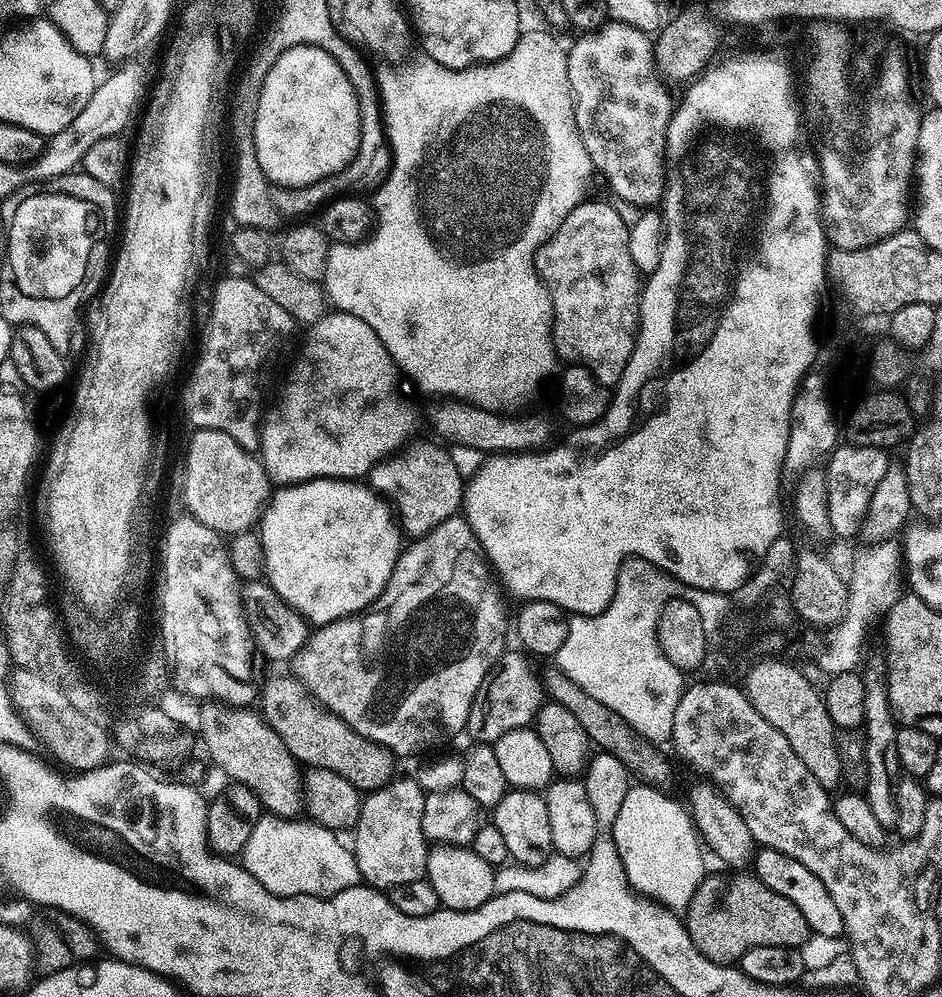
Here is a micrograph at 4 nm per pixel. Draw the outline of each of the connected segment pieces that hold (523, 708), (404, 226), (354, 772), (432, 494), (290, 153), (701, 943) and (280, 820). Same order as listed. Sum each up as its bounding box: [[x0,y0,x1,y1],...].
[[466,650,546,745],[322,40,592,414],[262,674,398,794],[366,443,466,538],[253,42,360,188],[686,874,810,966],[241,815,361,897]]

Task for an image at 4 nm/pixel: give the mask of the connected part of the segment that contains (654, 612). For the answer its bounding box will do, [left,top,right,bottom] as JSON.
[554,556,686,746]

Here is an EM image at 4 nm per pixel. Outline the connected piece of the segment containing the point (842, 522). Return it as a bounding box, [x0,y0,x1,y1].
[827,446,889,537]

